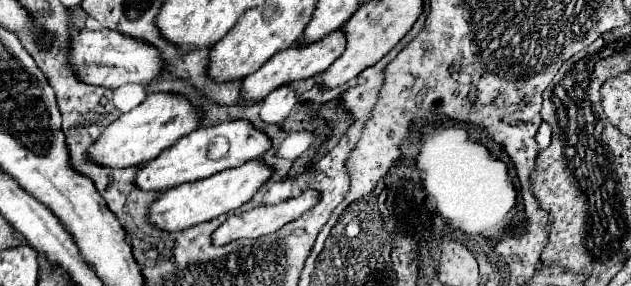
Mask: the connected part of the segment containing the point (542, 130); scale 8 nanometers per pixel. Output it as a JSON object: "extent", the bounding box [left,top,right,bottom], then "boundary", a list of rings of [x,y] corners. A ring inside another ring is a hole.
{"extent":[535,121,551,149],"boundary":[[[545,121],[541,123],[541,127],[539,127],[539,131],[537,131],[535,141],[537,141],[539,149],[549,147],[549,143],[551,143],[551,127],[549,127],[549,123],[545,123]]]}

